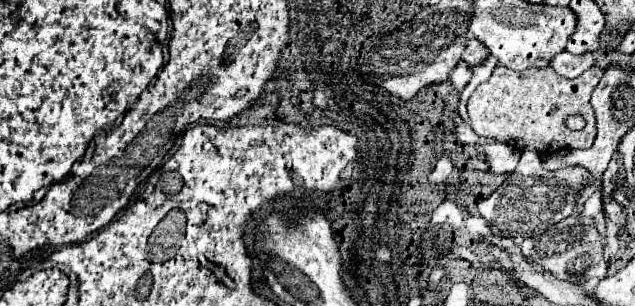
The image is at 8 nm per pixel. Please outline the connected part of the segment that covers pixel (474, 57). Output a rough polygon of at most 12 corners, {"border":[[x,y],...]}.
{"border":[[472,37],[462,59],[470,65],[486,61],[490,51]]}

